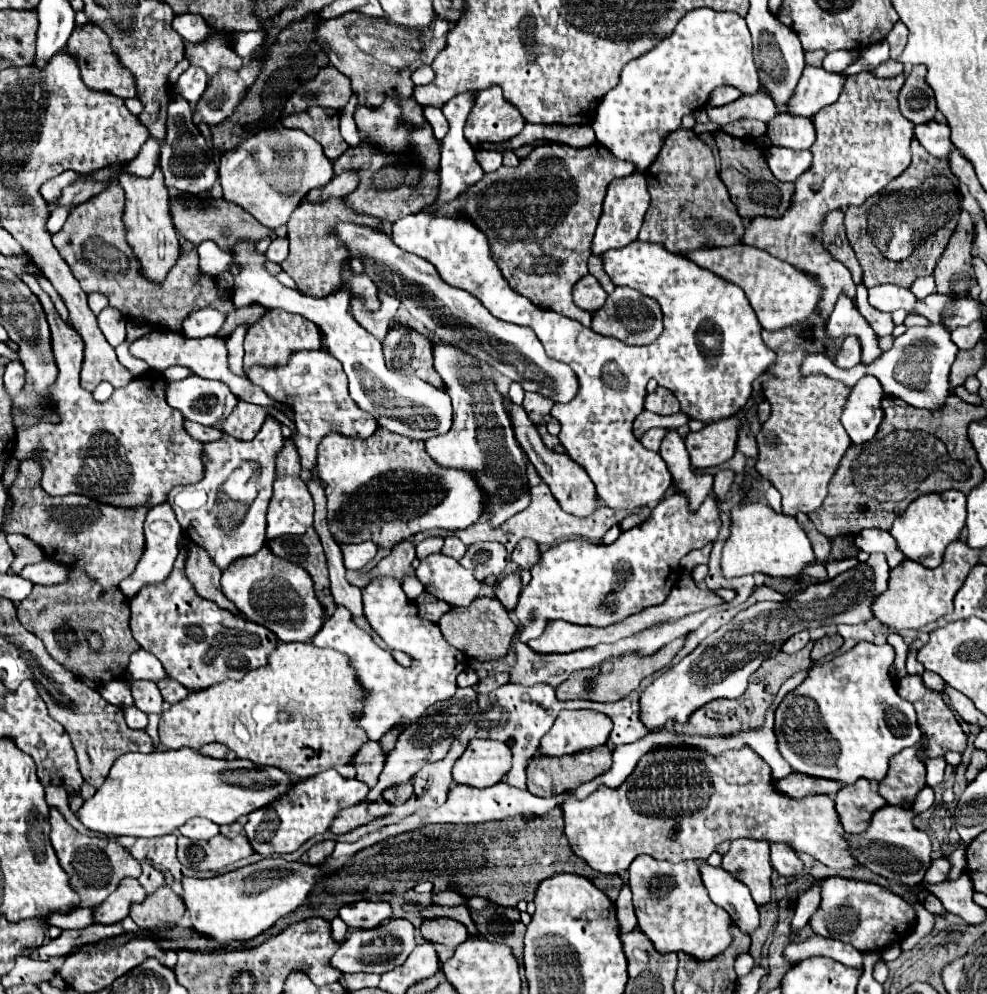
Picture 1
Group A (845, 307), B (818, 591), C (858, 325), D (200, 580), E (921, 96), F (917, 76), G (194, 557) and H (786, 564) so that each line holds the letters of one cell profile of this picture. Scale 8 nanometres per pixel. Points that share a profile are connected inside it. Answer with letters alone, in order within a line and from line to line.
A C
B
D G
E F
H

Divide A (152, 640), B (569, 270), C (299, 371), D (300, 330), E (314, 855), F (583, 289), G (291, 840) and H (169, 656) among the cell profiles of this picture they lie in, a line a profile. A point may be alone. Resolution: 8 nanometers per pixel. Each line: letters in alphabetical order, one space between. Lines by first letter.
A H
B
C
D
E
F
G

